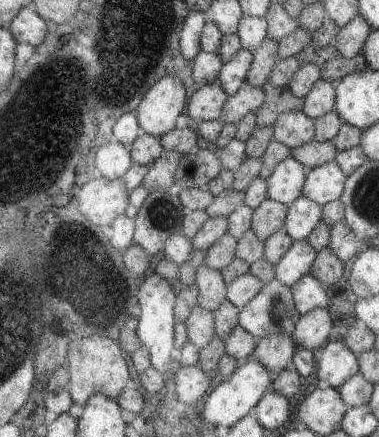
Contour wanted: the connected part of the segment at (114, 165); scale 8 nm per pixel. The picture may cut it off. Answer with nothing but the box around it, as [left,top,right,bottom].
[94,141,132,180]

